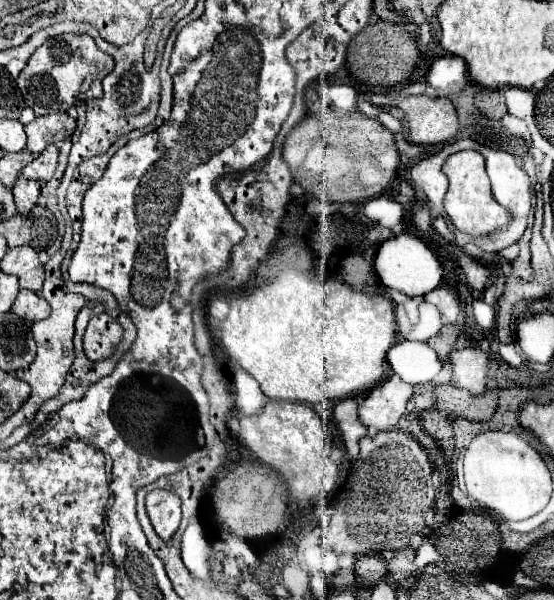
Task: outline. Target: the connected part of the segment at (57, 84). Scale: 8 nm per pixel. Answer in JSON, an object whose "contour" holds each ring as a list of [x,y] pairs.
{"contour":[[[60,35],[48,39],[30,57],[28,65],[18,77],[18,87],[26,105],[36,115],[48,115],[54,111],[68,111],[72,105],[86,99],[102,97],[102,79],[114,69],[110,55],[102,53],[90,35]]]}

